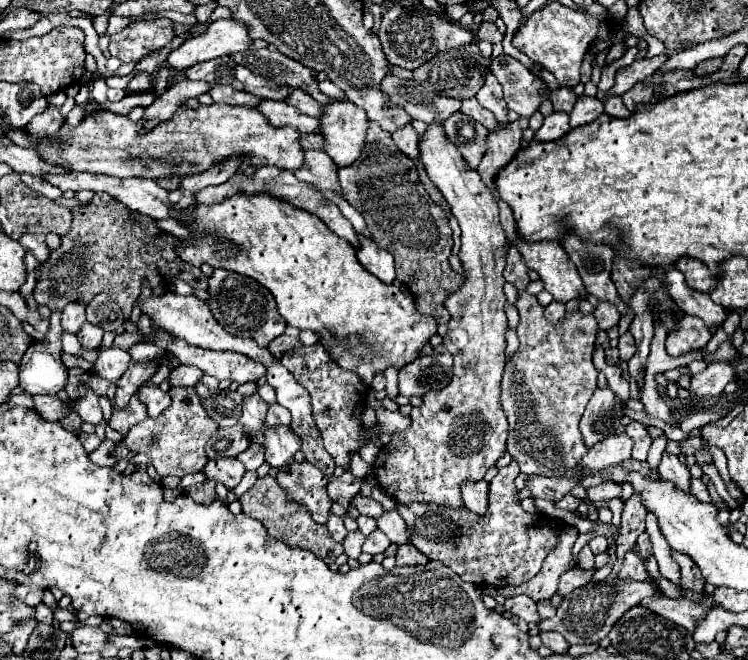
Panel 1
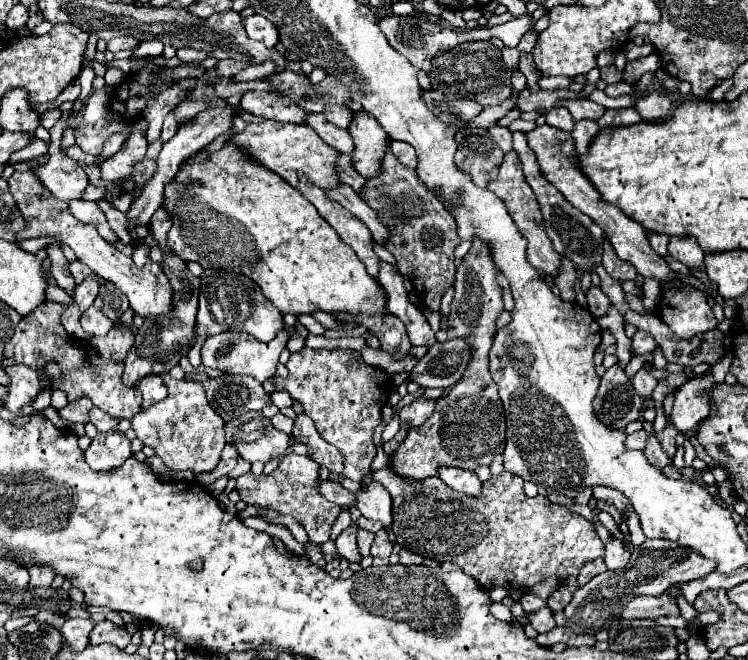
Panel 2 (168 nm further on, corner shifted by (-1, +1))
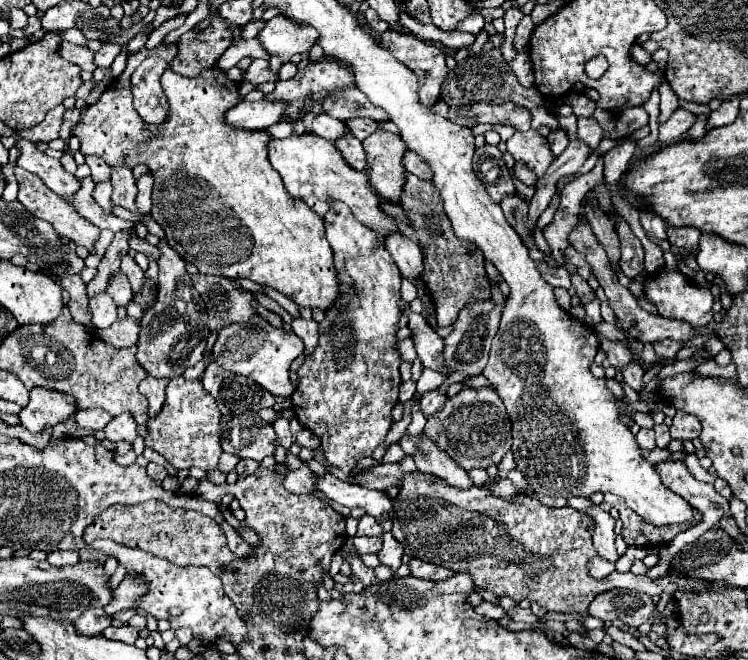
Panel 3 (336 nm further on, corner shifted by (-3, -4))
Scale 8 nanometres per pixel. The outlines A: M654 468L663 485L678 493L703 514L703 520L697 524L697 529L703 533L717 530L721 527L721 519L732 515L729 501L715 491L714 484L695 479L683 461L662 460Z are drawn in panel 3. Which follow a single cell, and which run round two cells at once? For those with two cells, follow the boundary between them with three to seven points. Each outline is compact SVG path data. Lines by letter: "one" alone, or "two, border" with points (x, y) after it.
A: one

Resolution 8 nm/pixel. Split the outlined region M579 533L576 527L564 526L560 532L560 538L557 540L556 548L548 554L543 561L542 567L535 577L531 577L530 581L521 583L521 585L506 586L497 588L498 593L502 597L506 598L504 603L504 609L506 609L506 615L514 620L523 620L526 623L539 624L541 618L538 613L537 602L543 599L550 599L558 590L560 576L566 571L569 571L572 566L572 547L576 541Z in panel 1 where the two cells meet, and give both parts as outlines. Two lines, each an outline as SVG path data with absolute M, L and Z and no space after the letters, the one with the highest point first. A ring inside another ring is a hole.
M564 526L556 548L548 554L535 577L521 585L497 588L504 598L527 595L535 602L550 599L558 590L560 576L572 566L572 547L579 533L576 527Z
M517 595L516 597L509 597L505 599L504 609L506 609L506 615L514 620L523 620L526 623L539 624L541 618L538 613L537 602L530 599L527 595Z

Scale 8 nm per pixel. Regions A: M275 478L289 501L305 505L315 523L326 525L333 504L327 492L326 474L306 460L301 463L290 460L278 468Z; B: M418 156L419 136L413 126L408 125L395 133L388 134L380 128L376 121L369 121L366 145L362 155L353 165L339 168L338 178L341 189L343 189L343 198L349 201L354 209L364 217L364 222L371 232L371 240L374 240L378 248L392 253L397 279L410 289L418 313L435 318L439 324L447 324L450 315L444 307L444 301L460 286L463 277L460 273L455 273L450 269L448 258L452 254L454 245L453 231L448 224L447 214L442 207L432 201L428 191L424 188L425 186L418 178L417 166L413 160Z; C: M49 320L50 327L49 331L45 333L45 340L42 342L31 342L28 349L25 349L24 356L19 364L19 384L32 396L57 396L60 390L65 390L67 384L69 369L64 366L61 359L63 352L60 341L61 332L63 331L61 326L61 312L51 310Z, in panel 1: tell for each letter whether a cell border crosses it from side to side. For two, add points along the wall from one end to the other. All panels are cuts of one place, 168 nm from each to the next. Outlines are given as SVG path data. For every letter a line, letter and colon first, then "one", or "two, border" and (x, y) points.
A: one
B: two, border (391, 134), (391, 141), (395, 146), (412, 159)
C: one

